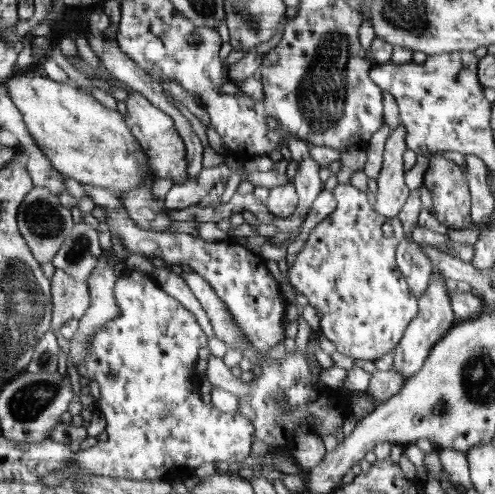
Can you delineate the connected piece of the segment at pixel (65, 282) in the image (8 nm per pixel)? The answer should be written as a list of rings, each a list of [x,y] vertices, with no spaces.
[[[55,269],[52,280],[53,330],[60,330],[70,320],[81,320],[91,306],[86,281],[76,281],[61,269]]]

